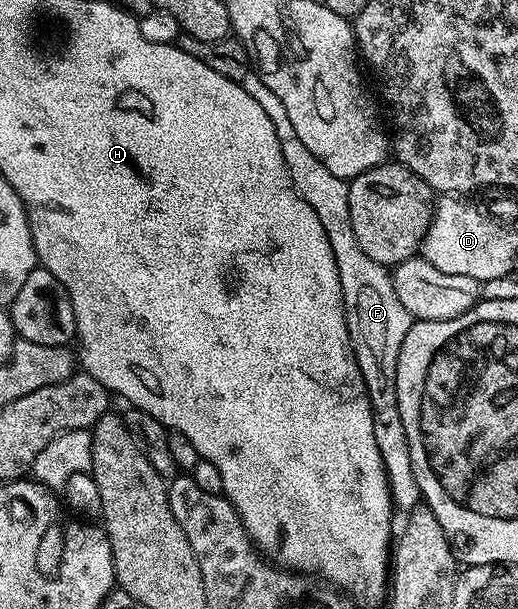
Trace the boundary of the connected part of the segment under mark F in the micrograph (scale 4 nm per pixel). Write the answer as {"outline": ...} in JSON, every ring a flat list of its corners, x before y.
{"outline":[[251,73,243,77,240,86,245,89,248,97,252,97,252,101,256,105,260,105,260,109,264,113,268,113,270,126,276,129,278,149,284,153,286,174,294,182,297,198,301,199,303,204,310,208,313,215,318,218,318,223,324,225,327,244,334,254,336,277,342,283,344,325,350,334,352,358,357,361,358,373,364,377,366,382,368,406,374,410,372,413,374,447,380,449,382,470,390,486,390,497,393,506,397,510,399,507,402,513,409,513,410,510,419,504,422,494,416,485,416,473,412,473,412,453,408,453,408,437,404,433,404,421,400,421,400,405,396,397,396,381,394,378,396,377,398,350,408,333,412,317,408,313,408,309,404,309,404,305,400,305,400,297,396,297,393,274,383,264,372,261,372,257,368,257,368,253,364,253,364,249,360,249,360,245,352,233,352,221,350,220,350,210,348,209,349,182,336,177,336,173,331,173,327,167,320,165,320,161,316,161,316,157,312,157,312,153,308,153,308,149,304,149,304,144,301,143,300,137,296,137,296,129,292,129,292,121,288,121,288,113,284,113,284,104,280,102,280,97,276,97,276,93,272,93,272,89,268,89,268,85,264,85,264,81,257,73]]}

